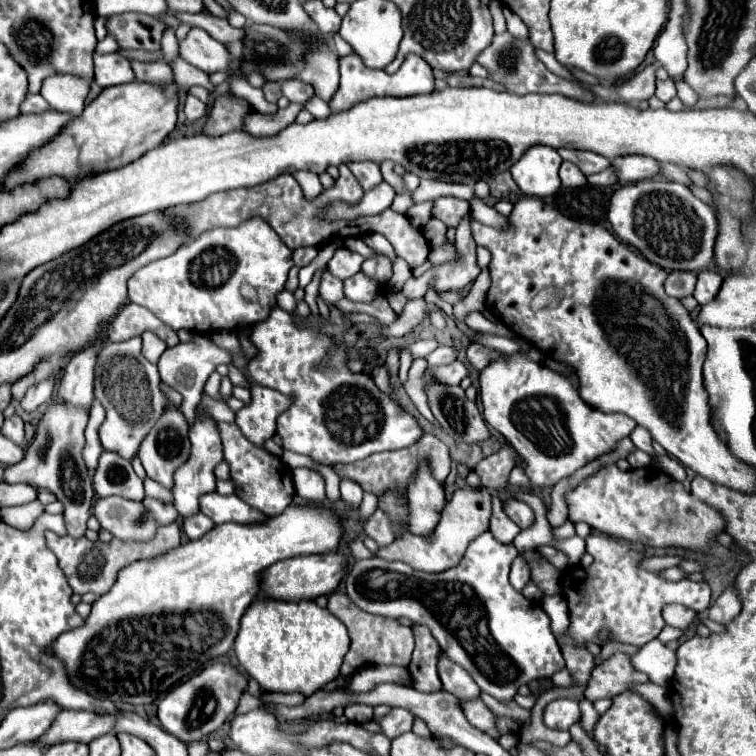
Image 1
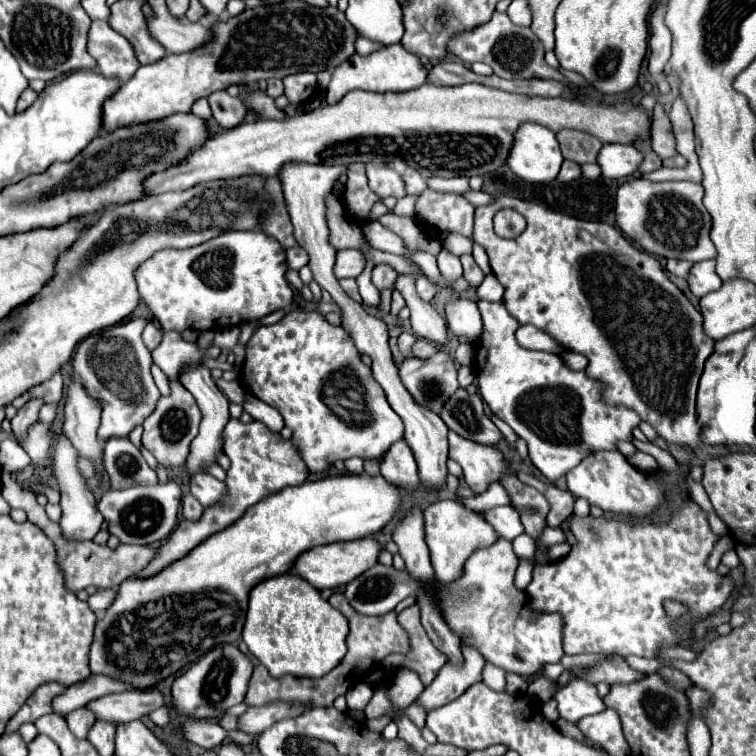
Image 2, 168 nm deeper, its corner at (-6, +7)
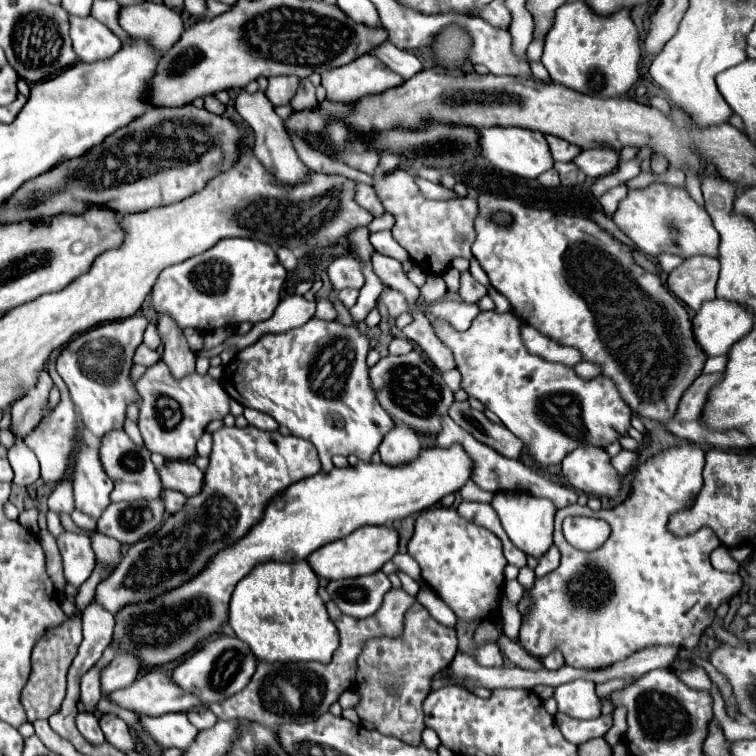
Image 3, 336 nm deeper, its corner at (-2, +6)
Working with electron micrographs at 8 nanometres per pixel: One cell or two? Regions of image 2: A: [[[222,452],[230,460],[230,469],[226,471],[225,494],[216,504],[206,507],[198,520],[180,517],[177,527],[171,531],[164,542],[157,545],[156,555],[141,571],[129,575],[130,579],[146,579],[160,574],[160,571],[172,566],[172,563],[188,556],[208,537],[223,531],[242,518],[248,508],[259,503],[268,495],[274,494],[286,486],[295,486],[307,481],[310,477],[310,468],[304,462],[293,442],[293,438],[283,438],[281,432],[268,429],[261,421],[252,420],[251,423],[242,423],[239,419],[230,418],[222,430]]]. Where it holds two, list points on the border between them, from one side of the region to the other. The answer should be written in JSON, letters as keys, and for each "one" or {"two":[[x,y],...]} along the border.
{"A":"one"}

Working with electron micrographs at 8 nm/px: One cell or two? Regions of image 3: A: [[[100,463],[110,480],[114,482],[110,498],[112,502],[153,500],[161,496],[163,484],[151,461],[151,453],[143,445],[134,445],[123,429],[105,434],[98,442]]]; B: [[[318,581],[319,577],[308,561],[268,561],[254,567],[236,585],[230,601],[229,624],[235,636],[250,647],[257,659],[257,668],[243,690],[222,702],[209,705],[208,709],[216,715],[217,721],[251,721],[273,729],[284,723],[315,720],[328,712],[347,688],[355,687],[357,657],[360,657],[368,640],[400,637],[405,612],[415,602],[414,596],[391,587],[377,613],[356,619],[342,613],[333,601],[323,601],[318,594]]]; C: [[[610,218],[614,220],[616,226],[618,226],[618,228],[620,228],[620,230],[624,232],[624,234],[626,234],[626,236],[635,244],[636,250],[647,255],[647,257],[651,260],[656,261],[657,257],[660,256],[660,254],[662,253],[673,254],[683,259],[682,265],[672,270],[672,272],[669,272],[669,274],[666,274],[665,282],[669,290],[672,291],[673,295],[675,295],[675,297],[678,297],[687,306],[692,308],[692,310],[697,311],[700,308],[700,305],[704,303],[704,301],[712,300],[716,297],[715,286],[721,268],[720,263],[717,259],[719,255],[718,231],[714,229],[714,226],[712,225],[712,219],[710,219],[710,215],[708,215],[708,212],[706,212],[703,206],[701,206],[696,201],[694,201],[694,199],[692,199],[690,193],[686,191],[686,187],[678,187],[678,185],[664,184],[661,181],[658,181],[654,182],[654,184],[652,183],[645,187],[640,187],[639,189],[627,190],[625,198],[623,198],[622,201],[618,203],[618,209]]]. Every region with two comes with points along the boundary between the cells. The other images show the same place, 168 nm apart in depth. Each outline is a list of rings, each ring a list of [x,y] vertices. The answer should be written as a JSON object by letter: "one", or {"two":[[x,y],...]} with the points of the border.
{"A":"one","B":{"two":[[326,602],[324,605],[327,614],[338,633],[337,647],[326,662],[257,661]]},"C":{"two":[[716,258],[709,255],[692,255],[683,259]]}}

